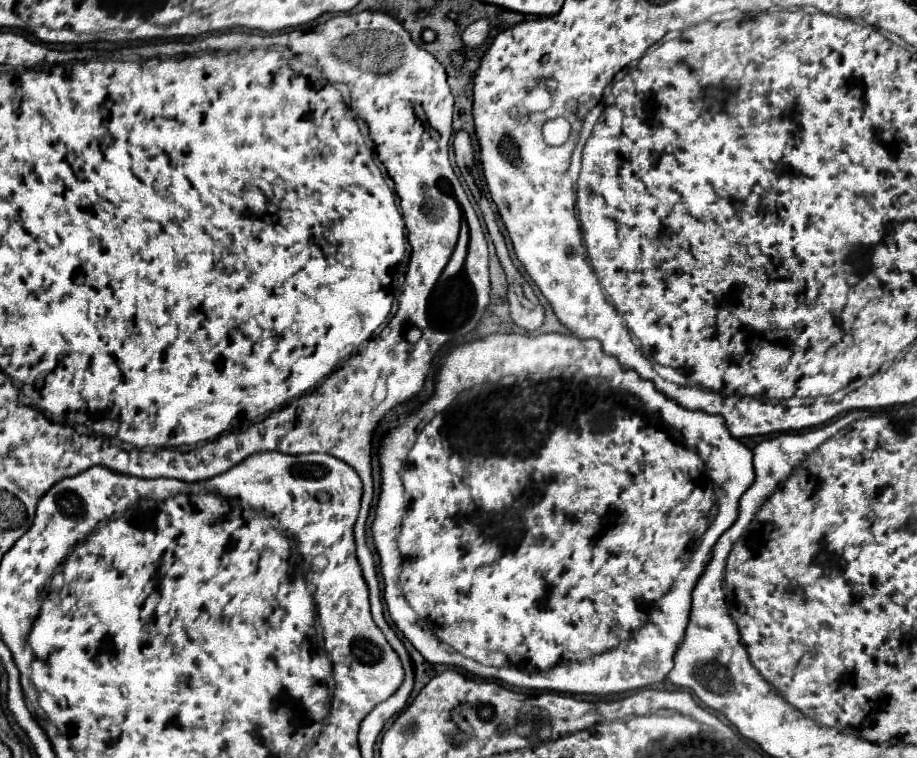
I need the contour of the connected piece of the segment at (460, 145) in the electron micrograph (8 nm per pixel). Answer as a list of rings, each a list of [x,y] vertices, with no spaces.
[[[456,132],[454,136],[454,154],[458,164],[470,164],[474,162],[474,148],[472,148],[472,138],[468,132]]]

